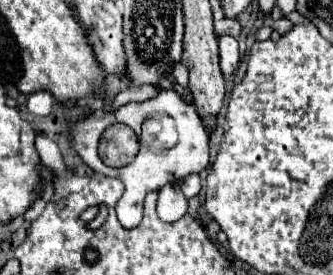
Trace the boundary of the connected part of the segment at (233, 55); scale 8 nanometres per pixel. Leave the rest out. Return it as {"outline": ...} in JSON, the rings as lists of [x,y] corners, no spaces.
{"outline":[[[229,35],[219,37],[219,57],[221,57],[219,61],[221,71],[225,77],[229,77],[239,63],[239,45],[235,37],[229,37]]]}

